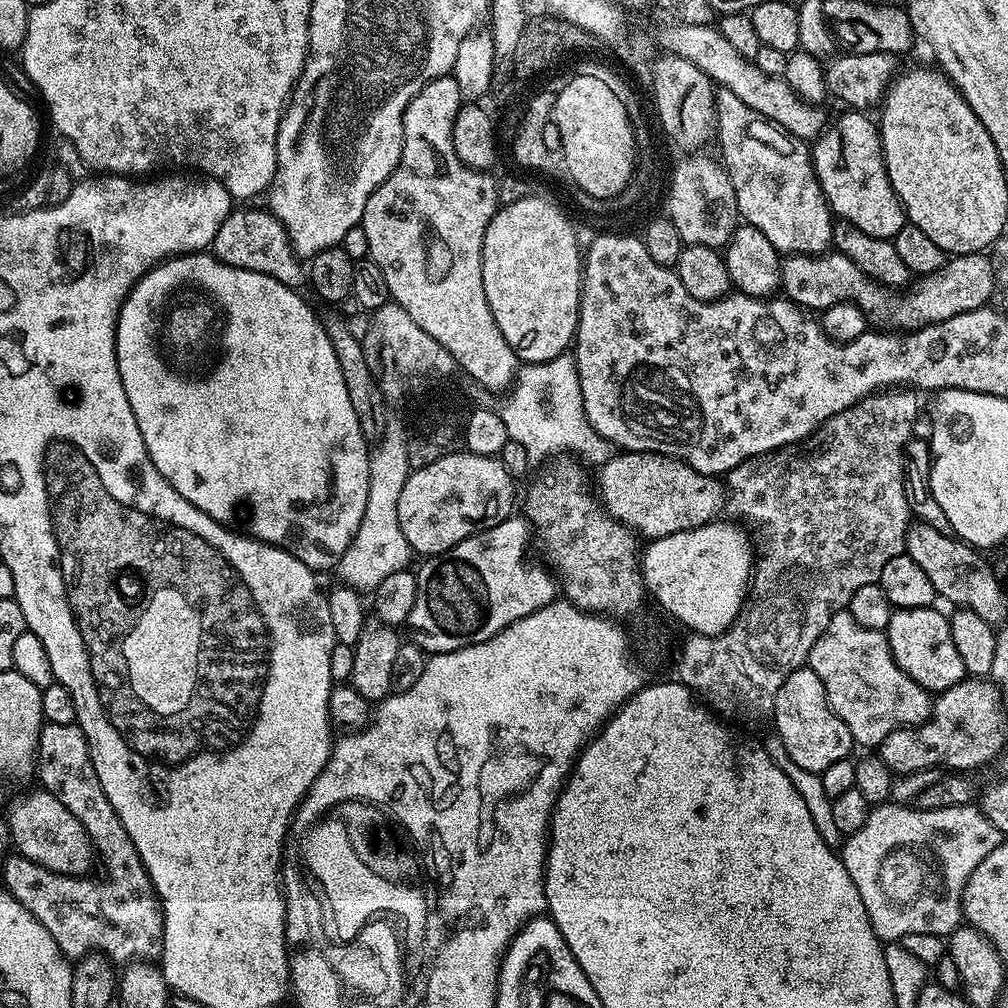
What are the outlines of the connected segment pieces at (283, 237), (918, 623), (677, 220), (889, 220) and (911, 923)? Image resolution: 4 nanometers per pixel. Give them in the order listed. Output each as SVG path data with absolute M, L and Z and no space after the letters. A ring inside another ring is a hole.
M252 206L237 207L218 226L218 234L214 234L210 245L211 255L221 260L226 266L234 266L238 270L254 270L258 274L272 276L282 282L287 288L303 289L306 284L306 268L292 250L284 227L277 216L271 211L259 212ZM300 264L302 265L300 265Z
M936 606L895 609L886 629L888 645L896 665L930 694L945 692L966 676L962 655L958 654L951 637L949 617L943 616L938 609Z
M692 154L689 160L684 160L672 172L672 185L668 188L668 212L667 219L674 222L678 234L682 234L685 245L710 246L717 250L728 247L730 238L734 235L741 223L738 202L734 194L734 186L730 182L727 172L715 159L704 156L708 154Z
M844 110L837 118L836 125L833 128L832 125L825 127L811 145L812 164L816 168L816 177L822 186L824 197L828 200L828 206L839 219L858 226L858 230L870 234L870 238L891 240L898 234L898 230L902 230L906 217L898 194L888 177L877 121L873 117L871 120L868 116L871 115L860 110Z
M885 802L875 805L869 811L866 822L862 822L862 830L858 830L853 836L845 839L842 845L842 859L850 878L854 878L854 886L858 886L858 894L862 894L866 914L870 918L874 934L879 940L882 942L900 942L908 938L904 936L941 936L941 938L947 938L951 936L952 931L961 927L964 888L968 884L970 874L974 874L978 862L982 862L982 858L986 858L986 854L990 854L990 850L997 848L1001 842L1002 833L994 826L994 822L990 822L985 818L979 807L972 804L922 812L919 808L909 806L904 802Z

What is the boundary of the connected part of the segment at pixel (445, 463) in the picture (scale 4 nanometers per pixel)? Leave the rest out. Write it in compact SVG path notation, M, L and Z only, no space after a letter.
M467 450L451 451L436 462L422 466L421 469L412 469L408 473L406 486L402 486L402 494L398 498L398 523L402 525L402 534L406 534L406 542L417 557L441 556L458 546L458 542L498 526L498 522L513 515L512 503L518 500L515 487L517 485L499 458L479 456Z

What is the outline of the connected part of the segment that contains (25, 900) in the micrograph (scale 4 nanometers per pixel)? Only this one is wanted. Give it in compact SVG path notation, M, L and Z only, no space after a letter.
M45 723L40 730L40 747L38 749L38 776L43 791L58 798L66 809L73 812L74 817L82 822L91 836L95 851L102 857L108 867L108 881L100 885L93 878L77 878L62 876L58 873L36 865L19 854L9 855L3 861L3 887L18 901L46 930L50 930L52 941L58 942L61 953L68 958L86 956L91 950L104 953L113 962L128 962L136 958L152 958L161 951L164 943L164 911L160 905L160 898L156 895L156 887L148 877L146 866L134 846L130 842L130 834L126 834L126 826L118 818L114 806L110 806L110 798L106 798L106 790L102 790L102 782L98 782L98 774L94 774L94 766L88 749L86 734L82 734L79 724L49 724Z

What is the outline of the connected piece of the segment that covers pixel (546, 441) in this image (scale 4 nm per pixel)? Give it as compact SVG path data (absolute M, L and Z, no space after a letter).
M565 354L546 362L524 364L516 372L506 395L508 397L504 405L499 405L498 411L502 422L506 422L508 439L520 443L533 462L540 462L543 456L576 454L572 452L585 456L593 466L612 459L614 445L590 424L586 416L575 355Z

